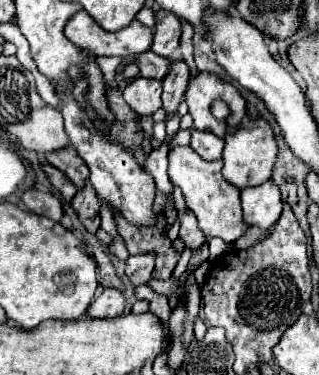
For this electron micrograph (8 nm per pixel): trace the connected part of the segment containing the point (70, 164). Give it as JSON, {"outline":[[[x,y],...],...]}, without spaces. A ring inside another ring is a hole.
{"outline":[[[73,146],[65,148],[65,150],[57,150],[53,154],[47,154],[45,160],[55,166],[57,170],[61,170],[77,188],[83,188],[89,180],[89,168],[87,164],[81,160],[81,156],[73,150]]]}

